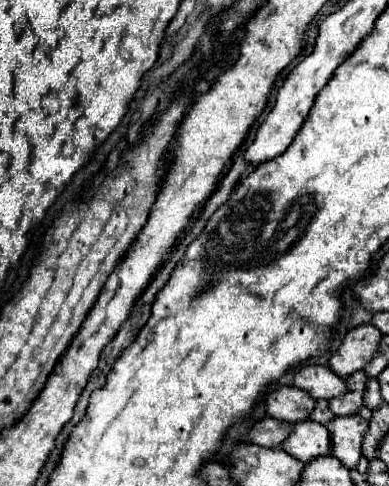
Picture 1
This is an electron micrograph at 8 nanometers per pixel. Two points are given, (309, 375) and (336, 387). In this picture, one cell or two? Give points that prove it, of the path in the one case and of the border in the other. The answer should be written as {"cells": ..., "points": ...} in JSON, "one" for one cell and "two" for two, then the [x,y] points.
{"cells":"one","points":[[320,383]]}

